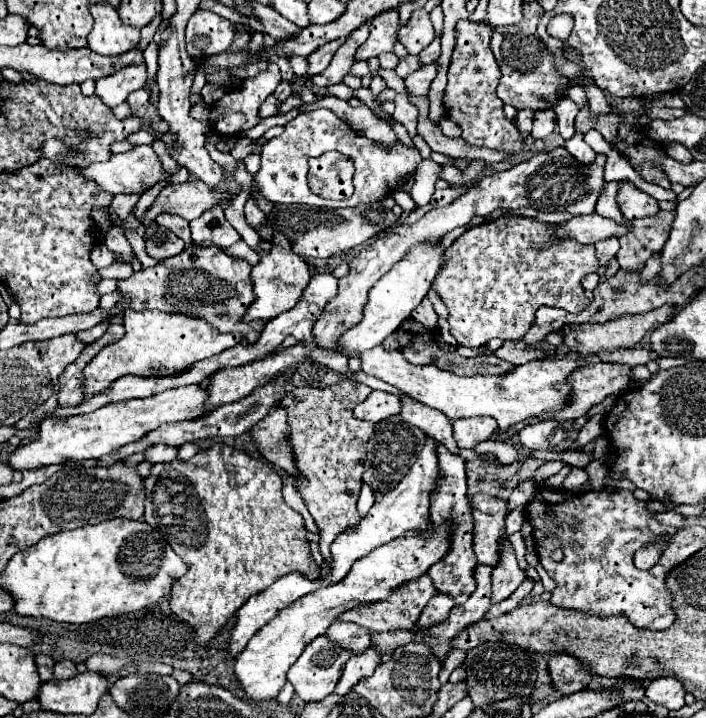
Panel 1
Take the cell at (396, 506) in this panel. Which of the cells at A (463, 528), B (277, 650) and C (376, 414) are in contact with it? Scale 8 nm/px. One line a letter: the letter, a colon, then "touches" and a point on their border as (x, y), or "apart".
A: touches (437, 483)
B: touches (375, 548)
C: apart

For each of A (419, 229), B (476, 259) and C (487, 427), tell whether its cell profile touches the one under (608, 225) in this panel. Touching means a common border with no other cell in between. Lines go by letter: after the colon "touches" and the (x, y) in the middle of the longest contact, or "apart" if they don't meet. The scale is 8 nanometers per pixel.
A: touches (584, 214)
B: touches (571, 237)
C: apart

